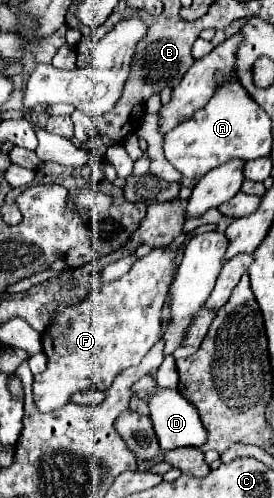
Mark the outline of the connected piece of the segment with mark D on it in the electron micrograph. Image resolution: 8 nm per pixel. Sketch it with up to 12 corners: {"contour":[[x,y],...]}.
{"contour":[[177,389],[147,391],[163,451],[201,447],[207,433]]}

